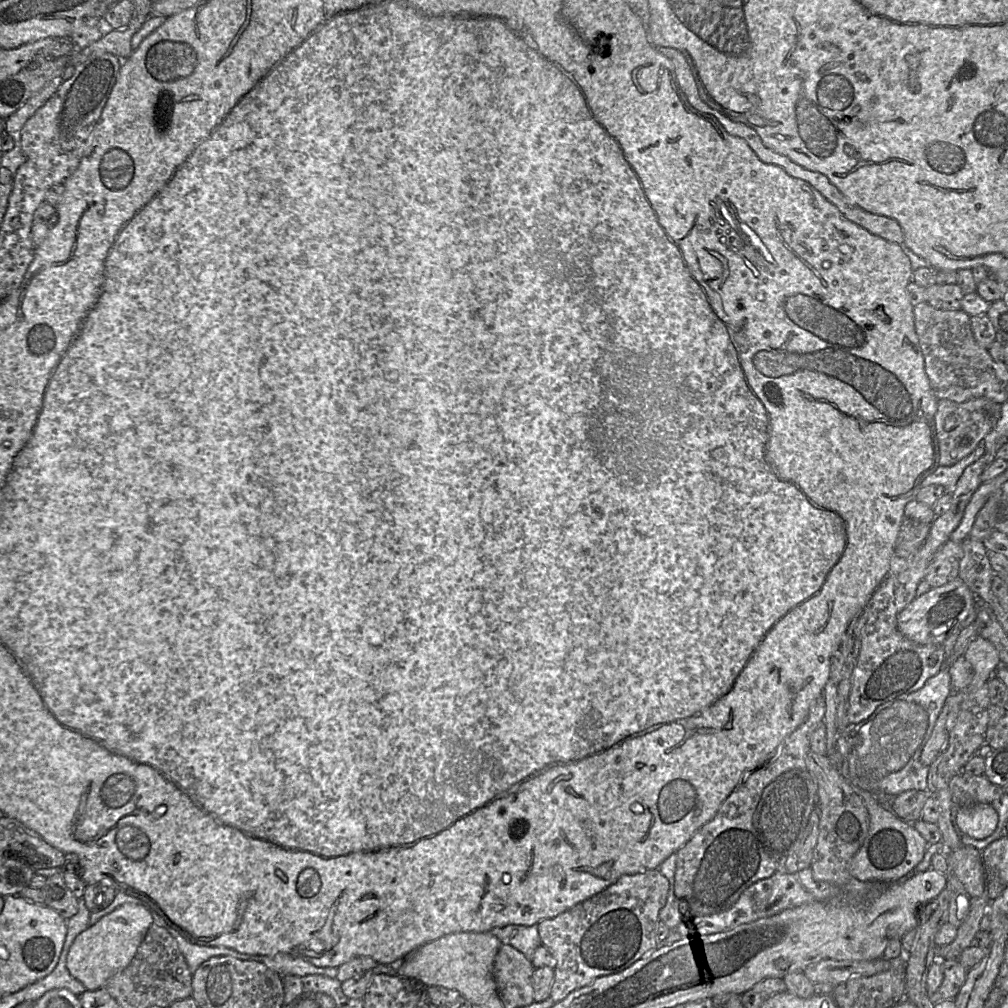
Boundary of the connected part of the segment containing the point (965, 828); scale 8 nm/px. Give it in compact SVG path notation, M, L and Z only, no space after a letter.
M975 804L959 808L956 821L963 834L980 840L995 831L998 825L998 814L992 804Z

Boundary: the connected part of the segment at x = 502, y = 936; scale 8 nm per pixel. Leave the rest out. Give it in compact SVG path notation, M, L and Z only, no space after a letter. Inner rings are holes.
M508 925L494 928L490 933L502 944L510 945L524 954L528 960L532 959L535 950L542 945L537 925Z

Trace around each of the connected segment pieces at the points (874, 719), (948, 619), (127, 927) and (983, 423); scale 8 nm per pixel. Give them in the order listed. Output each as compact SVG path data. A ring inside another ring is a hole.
M943 667L930 677L918 690L902 694L878 706L872 715L860 723L849 725L844 736L847 744L847 763L849 778L859 788L869 792L883 792L892 797L908 790L928 790L929 766L920 761L922 750L928 741L947 697L952 693L951 677L948 667Z
M959 577L945 585L931 588L915 597L897 616L898 630L908 639L922 645L943 643L945 638L957 631L960 624L975 609L976 596Z
M120 905L75 938L67 955L68 971L87 990L102 988L113 975L129 965L153 922L151 911L144 905Z
M980 397L965 402L955 402L948 399L939 399L935 414L936 436L939 448L939 465L952 466L971 454L980 441L996 426L1001 417L1002 406L988 398ZM952 413L961 417L961 423L951 431L944 428L945 418Z

